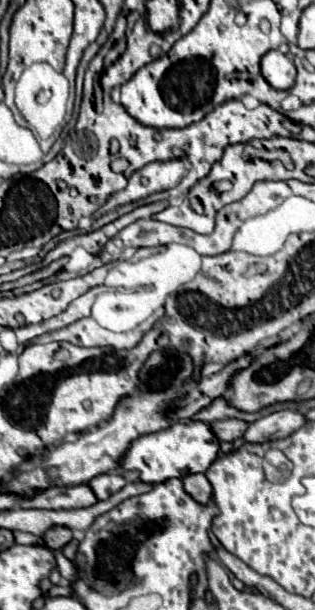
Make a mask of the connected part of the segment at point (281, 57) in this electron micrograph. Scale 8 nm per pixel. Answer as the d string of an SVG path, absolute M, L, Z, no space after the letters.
M269 50L261 58L261 74L275 90L289 90L295 84L295 64L279 50Z

